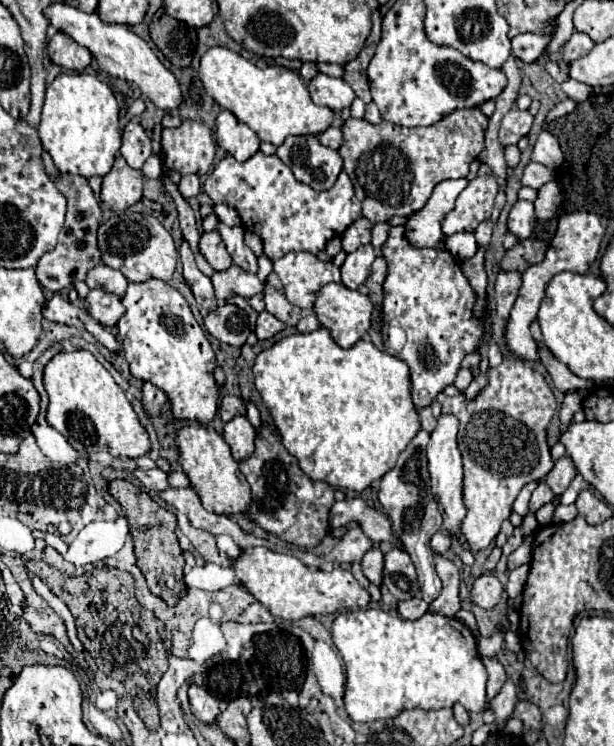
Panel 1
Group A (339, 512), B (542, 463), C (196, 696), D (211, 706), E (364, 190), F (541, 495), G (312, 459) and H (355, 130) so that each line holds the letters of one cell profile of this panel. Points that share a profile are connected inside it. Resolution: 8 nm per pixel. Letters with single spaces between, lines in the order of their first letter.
A
B
C D
E H
F
G

